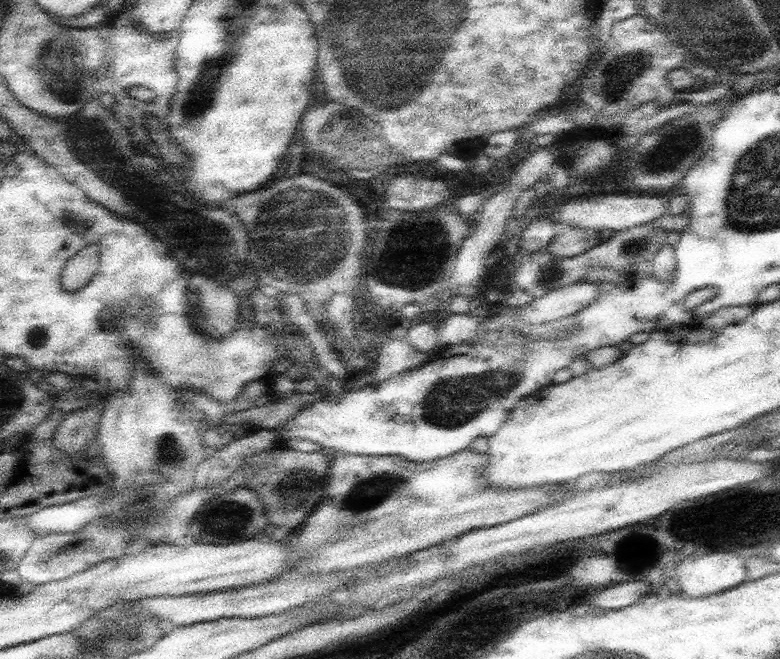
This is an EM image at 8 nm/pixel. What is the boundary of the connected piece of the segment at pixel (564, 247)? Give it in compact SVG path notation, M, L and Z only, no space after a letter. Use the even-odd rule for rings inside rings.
M561 227L550 241L548 250L558 258L577 257L600 244L600 231L595 228Z

